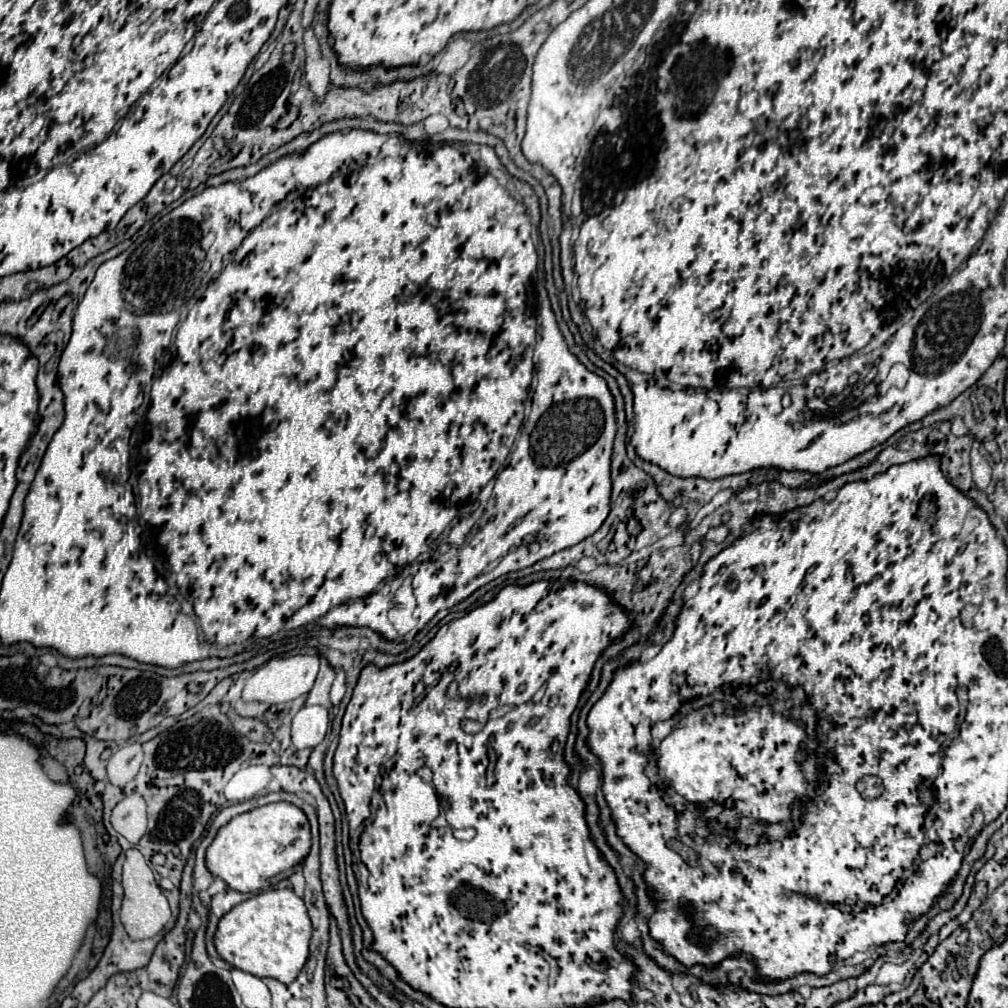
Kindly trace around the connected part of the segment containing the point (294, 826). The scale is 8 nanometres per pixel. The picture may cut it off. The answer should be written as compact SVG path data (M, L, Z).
M285 801L269 803L235 815L223 825L207 849L207 869L223 879L229 889L257 893L291 877L309 855L311 831L305 813Z

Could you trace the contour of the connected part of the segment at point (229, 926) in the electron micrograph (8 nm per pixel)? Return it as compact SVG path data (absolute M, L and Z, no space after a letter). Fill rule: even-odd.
M269 889L235 905L221 917L215 933L215 947L219 957L231 967L255 977L273 977L281 983L291 983L309 957L309 939L311 921L303 899L291 889Z

